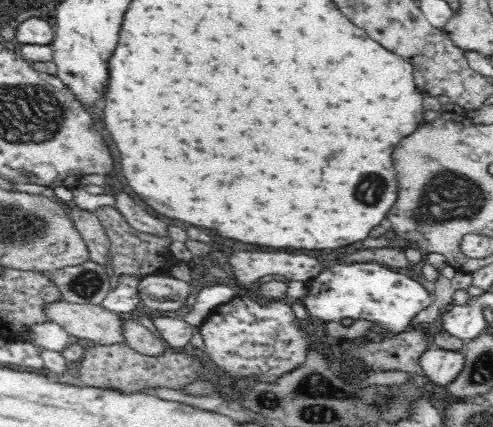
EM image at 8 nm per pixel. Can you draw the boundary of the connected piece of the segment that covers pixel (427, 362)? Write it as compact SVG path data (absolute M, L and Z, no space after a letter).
M436 346L422 356L420 364L426 374L426 384L434 382L438 386L444 386L462 372L462 368L466 364L466 354L462 354L462 348L448 350L448 348Z

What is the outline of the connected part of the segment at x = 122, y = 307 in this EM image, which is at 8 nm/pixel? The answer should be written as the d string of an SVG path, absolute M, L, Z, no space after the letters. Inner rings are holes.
M116 274L114 276L114 286L108 292L106 300L102 302L102 306L110 312L122 314L122 312L134 312L138 308L140 300L140 284L142 284L142 276L140 274Z

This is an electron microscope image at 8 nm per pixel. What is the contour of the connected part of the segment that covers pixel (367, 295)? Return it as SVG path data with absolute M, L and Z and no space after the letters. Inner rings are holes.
M374 262L334 264L330 268L324 268L316 280L308 282L308 288L310 292L302 298L302 304L306 306L310 316L316 316L326 324L340 324L340 320L344 318L352 318L354 322L366 320L374 322L374 330L380 328L394 334L412 326L412 320L422 310L432 306L432 294L420 282Z

